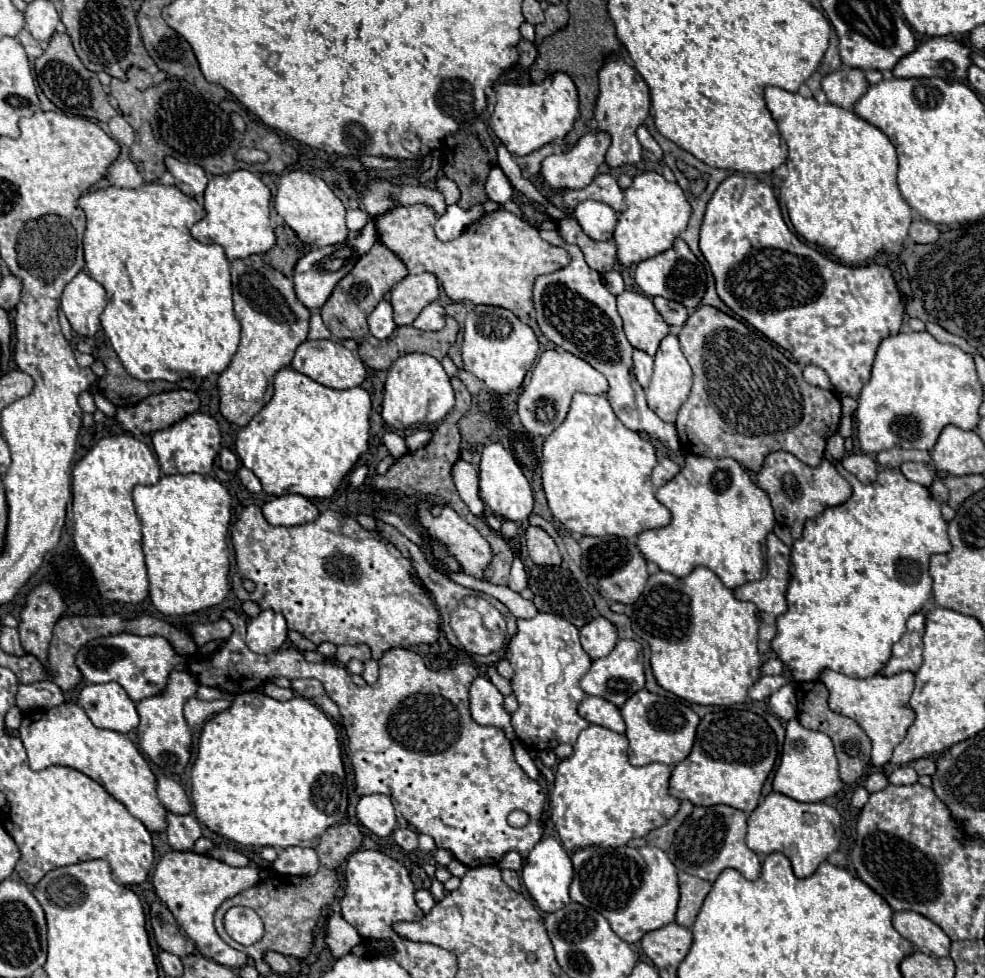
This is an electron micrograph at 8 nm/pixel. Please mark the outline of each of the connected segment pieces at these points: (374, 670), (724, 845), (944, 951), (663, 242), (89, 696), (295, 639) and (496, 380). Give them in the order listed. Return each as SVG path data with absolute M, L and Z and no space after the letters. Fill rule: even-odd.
M370 659L370 661L366 661L366 663L364 663L362 679L364 679L366 683L374 683L374 681L378 679L378 663L376 663L374 659Z
M728 805L694 807L692 815L678 829L668 857L676 865L676 869L706 879L710 883L714 883L720 871L726 867L740 871L750 881L760 875L760 859L746 845L746 815L744 811Z
M904 911L904 913L894 913L892 923L894 929L916 947L916 951L932 957L948 957L950 939L928 917L914 911Z
M654 171L634 177L632 185L626 189L626 203L628 207L620 213L618 225L614 229L618 261L624 267L636 265L672 247L674 239L684 231L692 215L692 207L688 205L684 191L676 183L668 183L662 175Z
M86 683L78 695L78 705L100 729L128 733L138 727L138 711L120 683Z
M290 631L288 633L288 639L292 641L292 645L298 649L298 651L316 651L316 645L312 643L312 641L308 641L308 639L304 639L300 633L296 633L296 631Z
M476 305L466 317L462 343L464 369L484 381L496 393L510 393L522 385L526 371L538 355L538 347L540 345L534 331L508 309Z

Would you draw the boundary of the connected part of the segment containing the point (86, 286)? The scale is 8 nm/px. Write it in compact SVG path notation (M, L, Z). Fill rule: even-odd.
M78 273L66 287L62 295L62 311L70 321L72 329L84 337L92 339L100 329L100 315L106 307L106 291L100 283L90 279L86 273Z

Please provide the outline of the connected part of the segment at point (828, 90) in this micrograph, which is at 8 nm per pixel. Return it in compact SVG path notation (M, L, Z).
M844 67L844 69L834 71L824 77L822 89L830 103L834 103L842 109L850 109L866 93L868 81L866 81L862 69Z

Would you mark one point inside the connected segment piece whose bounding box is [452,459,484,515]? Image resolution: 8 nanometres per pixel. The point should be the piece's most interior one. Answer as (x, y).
(465, 477)

